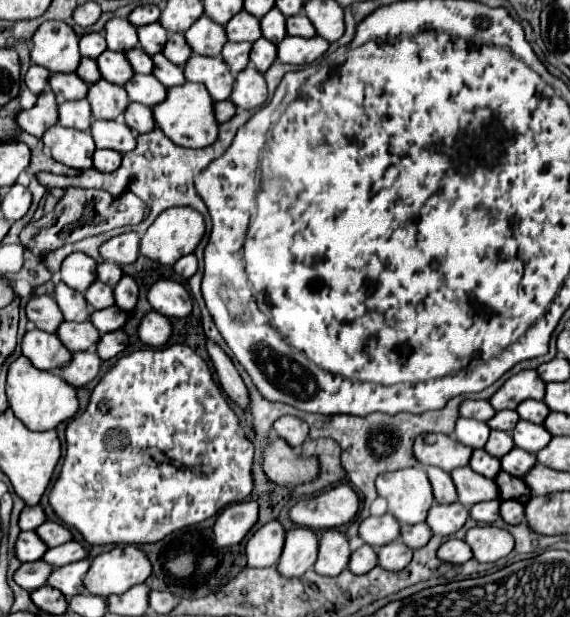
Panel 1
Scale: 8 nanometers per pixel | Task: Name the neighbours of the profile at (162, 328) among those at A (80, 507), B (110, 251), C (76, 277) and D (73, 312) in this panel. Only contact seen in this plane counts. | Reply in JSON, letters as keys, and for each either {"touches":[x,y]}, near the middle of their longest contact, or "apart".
{"A":{"touches":[153,347]},"B":"apart","C":"apart","D":"apart"}

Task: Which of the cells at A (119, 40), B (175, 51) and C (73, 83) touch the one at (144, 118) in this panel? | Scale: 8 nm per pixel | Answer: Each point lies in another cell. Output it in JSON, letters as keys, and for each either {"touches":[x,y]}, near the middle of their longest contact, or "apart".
{"A":"apart","B":"apart","C":"apart"}

